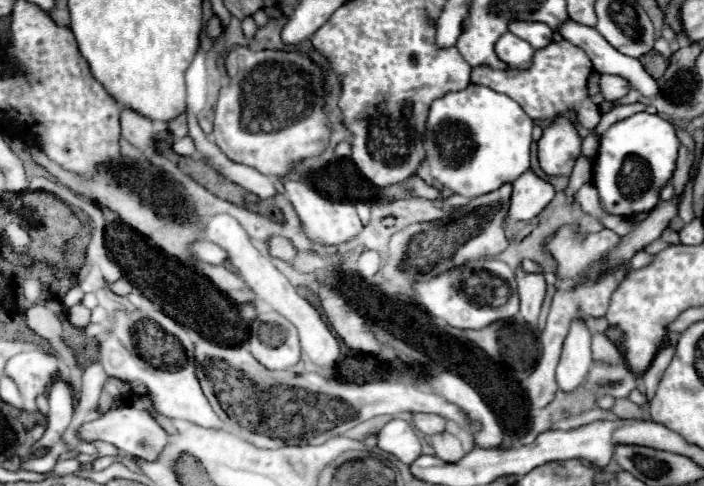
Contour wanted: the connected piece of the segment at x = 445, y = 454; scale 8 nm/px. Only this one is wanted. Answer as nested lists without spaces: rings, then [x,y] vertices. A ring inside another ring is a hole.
[[[450,433],[432,435],[430,441],[432,441],[432,449],[436,451],[436,457],[440,457],[446,463],[458,463],[458,459],[464,457],[464,449],[460,441]]]

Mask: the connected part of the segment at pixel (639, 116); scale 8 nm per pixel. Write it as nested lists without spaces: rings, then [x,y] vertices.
[[[642,111],[614,123],[602,137],[594,163],[594,187],[600,193],[604,209],[626,219],[642,211],[652,211],[660,201],[662,187],[676,169],[676,155],[678,137],[674,125],[666,119]]]

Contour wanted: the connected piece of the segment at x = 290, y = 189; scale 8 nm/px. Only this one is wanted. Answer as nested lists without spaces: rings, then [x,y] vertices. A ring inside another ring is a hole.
[[[286,183],[284,185],[284,197],[292,203],[298,219],[300,219],[300,229],[302,233],[316,245],[342,245],[352,239],[356,239],[362,231],[360,217],[356,213],[356,207],[350,203],[332,203],[324,199],[320,193],[310,189],[306,183]]]

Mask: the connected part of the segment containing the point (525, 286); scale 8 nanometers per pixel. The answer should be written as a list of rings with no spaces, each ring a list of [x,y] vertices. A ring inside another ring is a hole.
[[[518,271],[516,283],[518,283],[518,295],[520,295],[520,315],[526,323],[536,325],[540,309],[542,309],[542,301],[546,295],[544,275]]]

